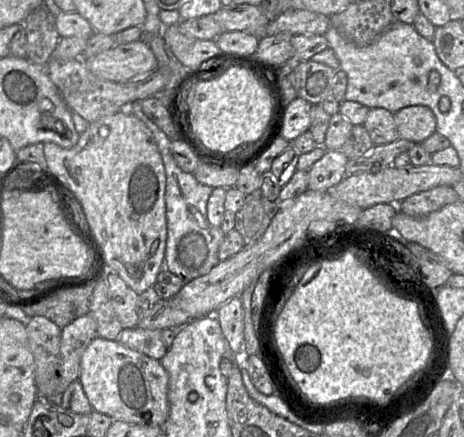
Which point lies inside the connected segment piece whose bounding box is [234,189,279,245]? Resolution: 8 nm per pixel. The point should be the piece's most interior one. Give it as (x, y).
(251, 221)

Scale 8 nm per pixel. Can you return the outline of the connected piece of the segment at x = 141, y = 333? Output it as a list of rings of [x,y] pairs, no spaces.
[[[138,326],[126,328],[121,331],[117,341],[156,360],[160,360],[167,352],[161,330],[158,329],[143,329]]]

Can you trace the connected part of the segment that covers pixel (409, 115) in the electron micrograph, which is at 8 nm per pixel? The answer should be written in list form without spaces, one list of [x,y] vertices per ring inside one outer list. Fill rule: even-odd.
[[[423,105],[408,106],[394,113],[394,120],[401,139],[422,143],[436,132],[436,118]]]

